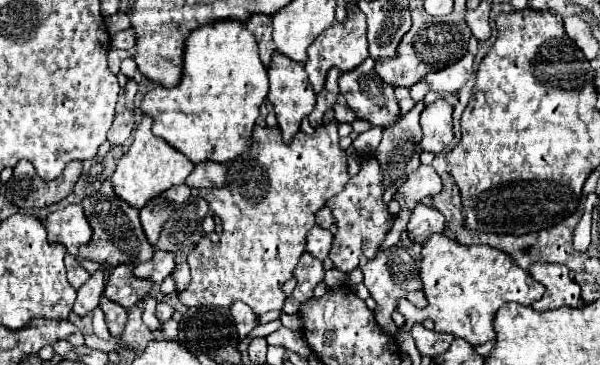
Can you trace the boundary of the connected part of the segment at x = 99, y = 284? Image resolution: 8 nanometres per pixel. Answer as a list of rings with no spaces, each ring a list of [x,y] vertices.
[[[97,270],[87,284],[83,284],[79,290],[77,290],[77,300],[75,300],[75,306],[73,306],[73,312],[77,316],[85,316],[89,314],[91,310],[95,310],[99,306],[99,298],[103,294],[103,272]]]

